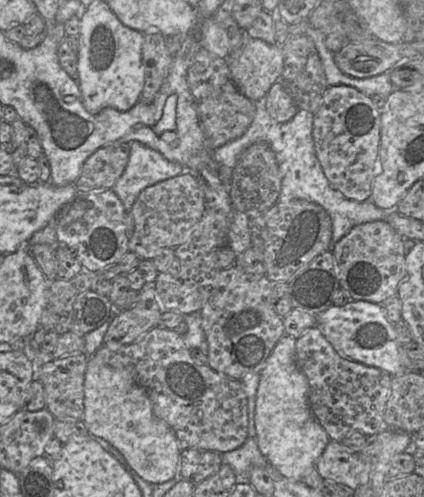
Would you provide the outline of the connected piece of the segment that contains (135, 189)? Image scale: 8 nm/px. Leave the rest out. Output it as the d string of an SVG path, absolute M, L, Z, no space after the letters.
M138 141L129 142L129 147L127 165L122 175L111 188L121 201L123 208L127 213L131 211L134 201L143 189L163 180L178 176L186 171L181 164L167 160L158 151L145 146Z

